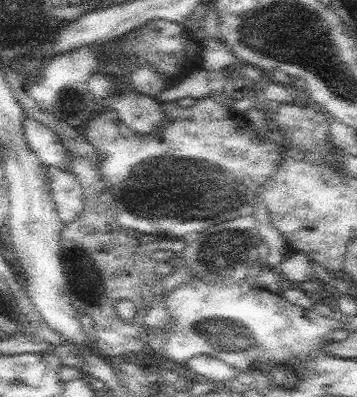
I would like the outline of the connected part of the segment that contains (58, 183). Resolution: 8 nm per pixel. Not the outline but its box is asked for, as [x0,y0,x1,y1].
[43,166,85,224]

